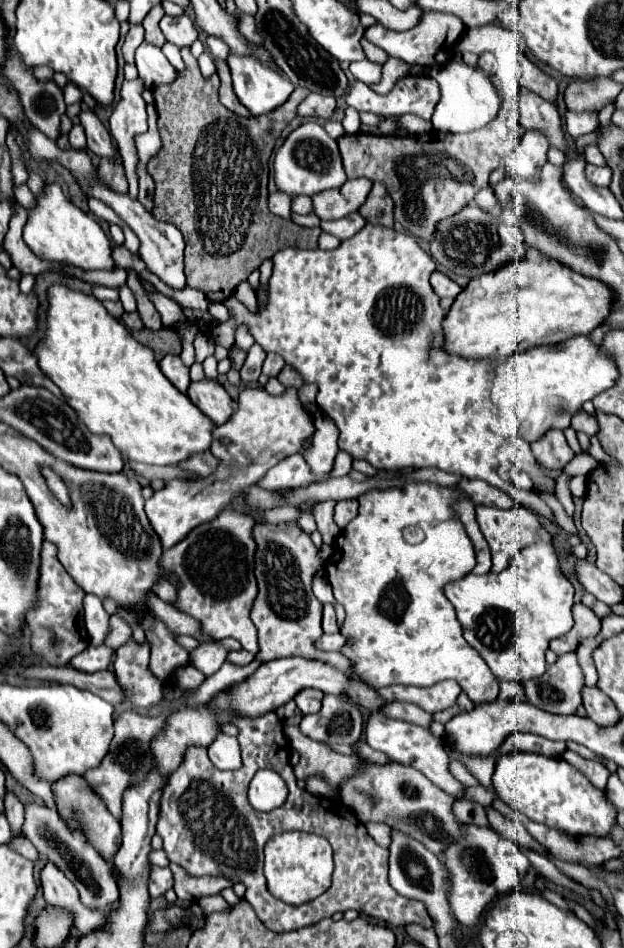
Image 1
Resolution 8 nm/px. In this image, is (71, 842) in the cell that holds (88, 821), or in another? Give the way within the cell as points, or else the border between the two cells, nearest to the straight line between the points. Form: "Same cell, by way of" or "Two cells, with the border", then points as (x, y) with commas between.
Two cells, with the border (56, 810), (70, 830), (81, 832), (87, 843), (103, 859), (108, 860)

